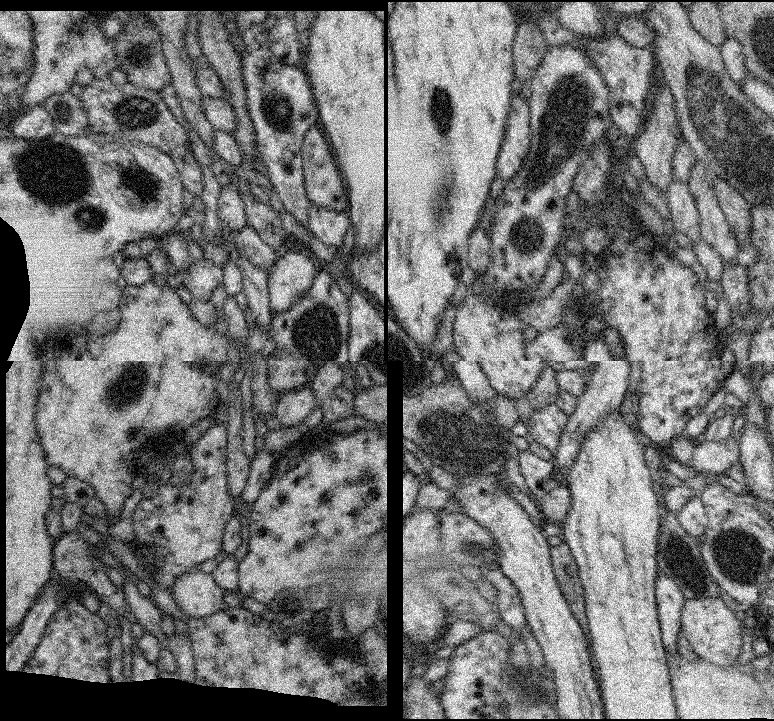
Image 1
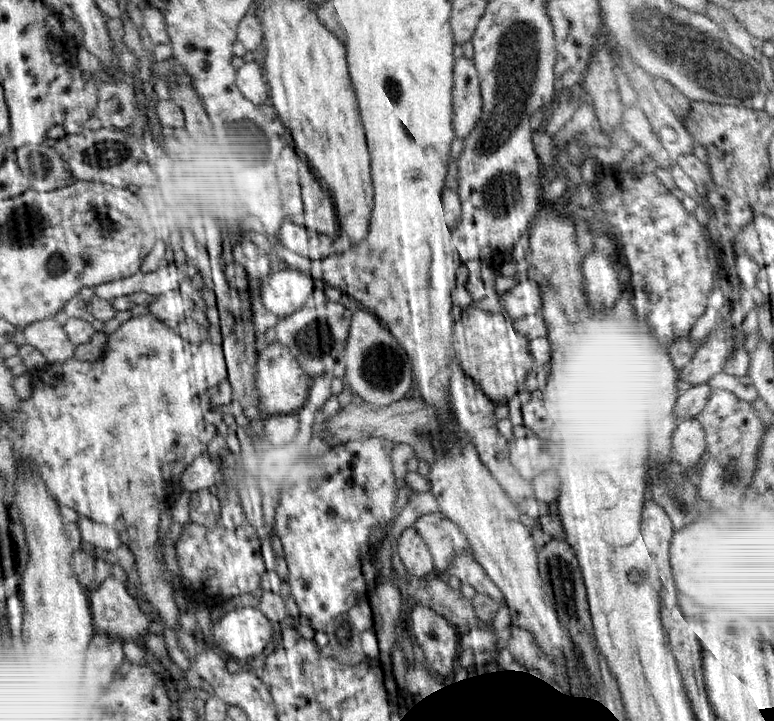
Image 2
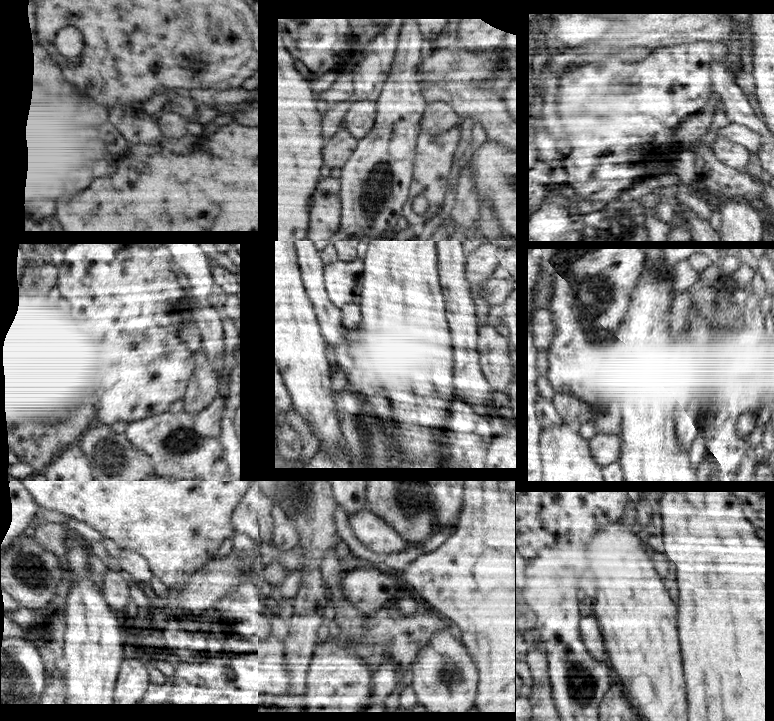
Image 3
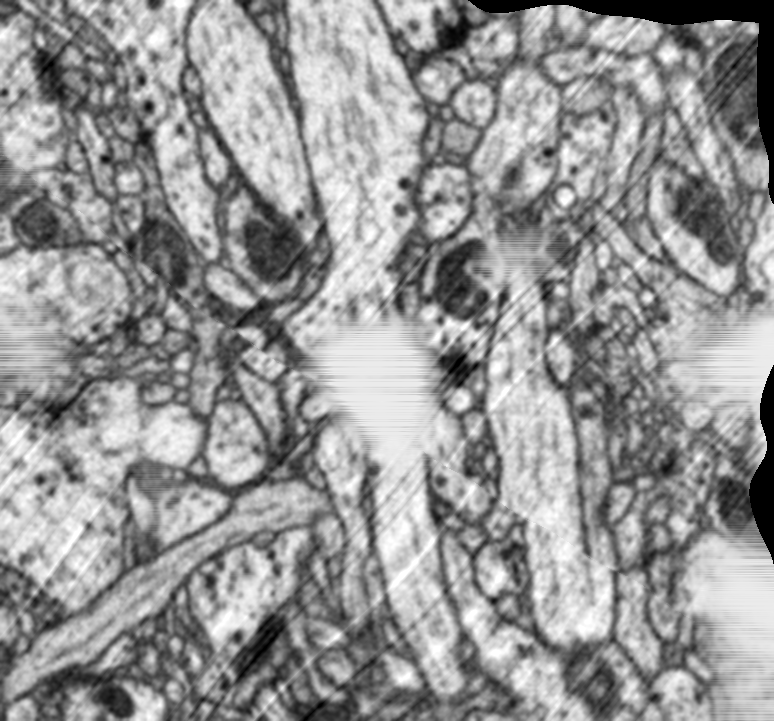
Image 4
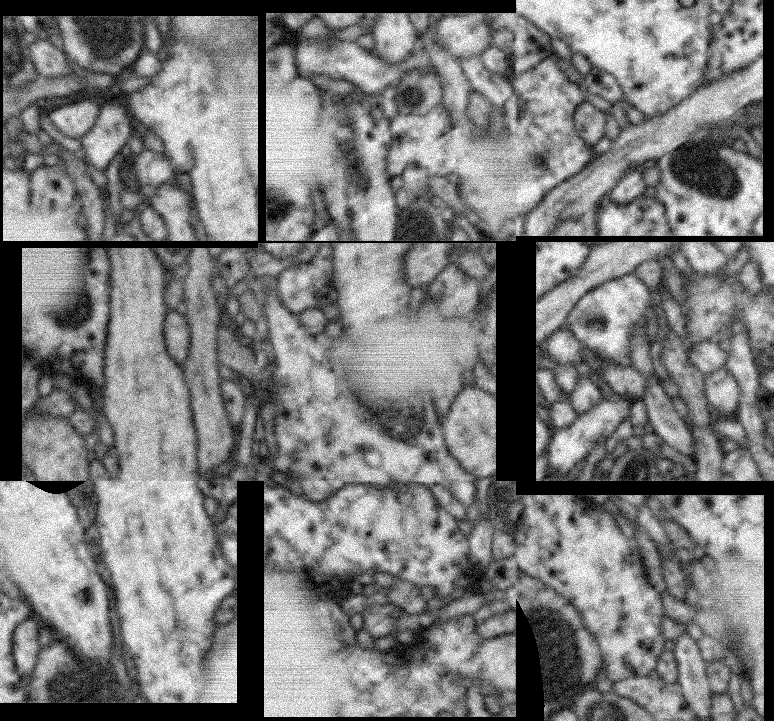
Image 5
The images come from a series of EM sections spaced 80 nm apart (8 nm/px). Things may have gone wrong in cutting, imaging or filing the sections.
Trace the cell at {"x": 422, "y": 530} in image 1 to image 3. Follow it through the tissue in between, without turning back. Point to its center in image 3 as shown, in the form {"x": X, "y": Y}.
{"x": 733, "y": 155}

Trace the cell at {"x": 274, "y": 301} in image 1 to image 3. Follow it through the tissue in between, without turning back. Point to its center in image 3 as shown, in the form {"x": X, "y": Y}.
{"x": 367, "y": 590}

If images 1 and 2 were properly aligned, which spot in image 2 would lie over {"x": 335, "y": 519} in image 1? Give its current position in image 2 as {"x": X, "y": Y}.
{"x": 352, "y": 534}

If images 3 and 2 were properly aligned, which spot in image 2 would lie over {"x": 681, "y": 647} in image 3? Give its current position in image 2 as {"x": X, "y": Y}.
{"x": 355, "y": 90}

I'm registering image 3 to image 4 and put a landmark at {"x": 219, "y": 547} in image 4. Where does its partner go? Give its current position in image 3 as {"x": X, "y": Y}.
{"x": 590, "y": 66}

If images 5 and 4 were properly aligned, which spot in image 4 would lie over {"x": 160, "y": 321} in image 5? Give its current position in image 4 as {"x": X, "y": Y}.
{"x": 546, "y": 329}

